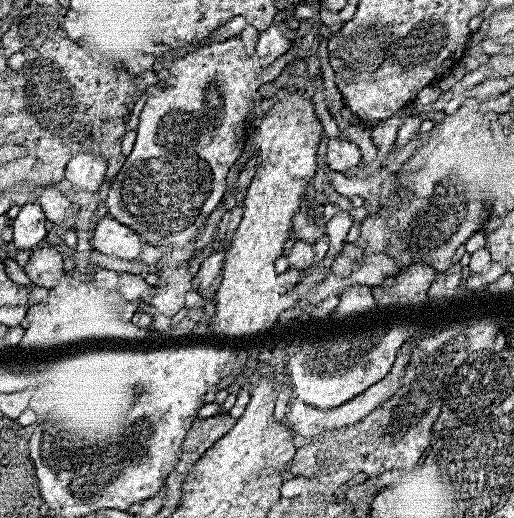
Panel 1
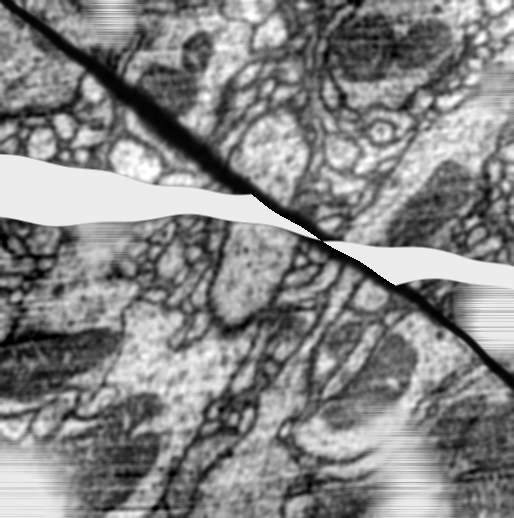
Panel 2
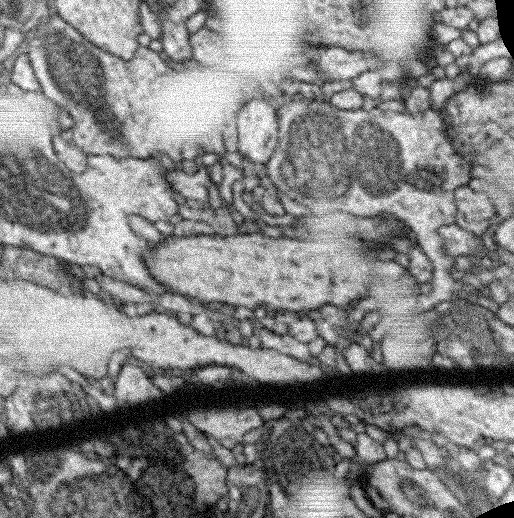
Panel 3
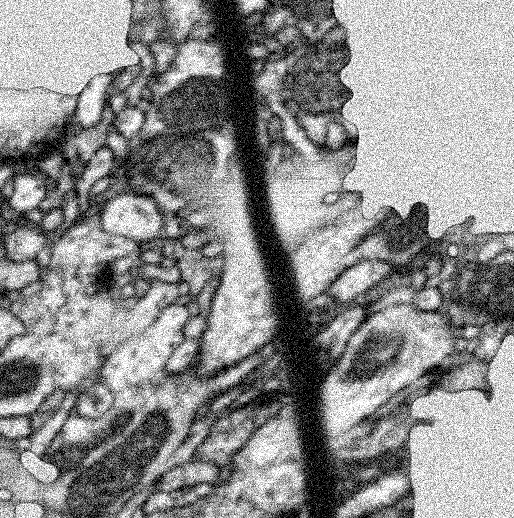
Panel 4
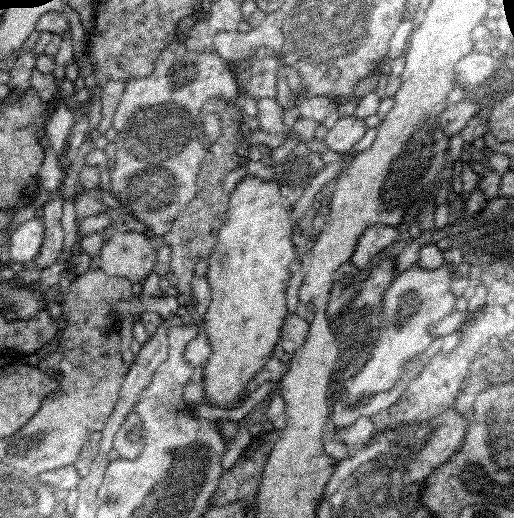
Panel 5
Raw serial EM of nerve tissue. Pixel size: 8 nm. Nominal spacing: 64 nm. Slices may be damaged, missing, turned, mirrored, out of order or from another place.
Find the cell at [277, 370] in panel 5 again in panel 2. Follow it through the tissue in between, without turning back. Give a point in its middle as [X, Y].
[103, 474]

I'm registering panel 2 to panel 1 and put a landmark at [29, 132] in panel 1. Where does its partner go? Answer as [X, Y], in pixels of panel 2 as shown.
[36, 62]

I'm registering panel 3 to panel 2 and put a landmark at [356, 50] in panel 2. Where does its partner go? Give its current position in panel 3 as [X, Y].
[460, 331]

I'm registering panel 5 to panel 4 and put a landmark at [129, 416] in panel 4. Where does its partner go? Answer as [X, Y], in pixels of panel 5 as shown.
[168, 446]

